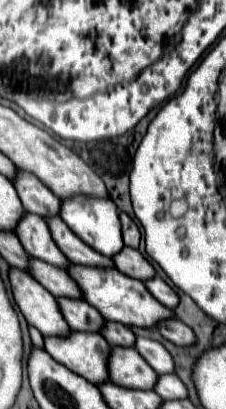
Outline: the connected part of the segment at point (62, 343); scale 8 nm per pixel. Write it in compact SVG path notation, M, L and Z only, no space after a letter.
M72 331L64 339L44 339L46 351L66 369L84 377L92 385L108 383L110 343L100 333Z

